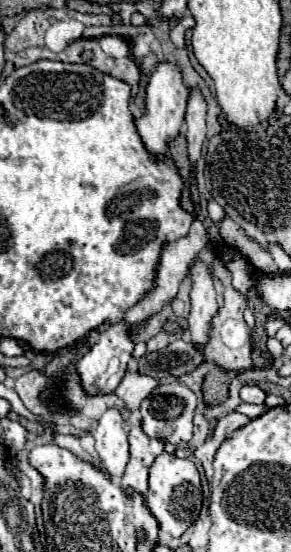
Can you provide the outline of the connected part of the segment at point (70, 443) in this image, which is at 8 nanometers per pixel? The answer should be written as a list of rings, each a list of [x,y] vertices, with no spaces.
[[[56,434],[54,436],[54,439],[52,441],[53,444],[56,444],[58,446],[61,446],[63,448],[69,449],[73,454],[75,454],[78,458],[91,462],[92,464],[96,465],[99,469],[102,471],[106,472],[105,468],[101,464],[100,460],[97,458],[94,458],[87,452],[85,452],[78,439],[76,439],[73,436],[70,435],[61,435],[61,434]]]

